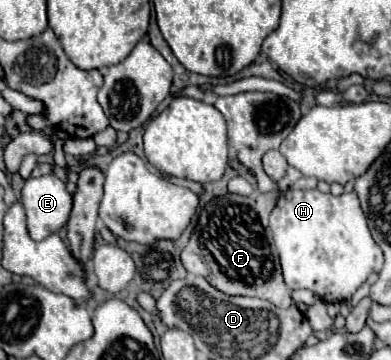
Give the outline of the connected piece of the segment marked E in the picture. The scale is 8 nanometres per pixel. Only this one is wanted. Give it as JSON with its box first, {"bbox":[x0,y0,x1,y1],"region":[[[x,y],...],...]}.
{"bbox":[21,175,73,241],"region":[[[43,175],[27,179],[21,191],[21,203],[27,213],[27,231],[31,233],[31,239],[41,241],[51,233],[59,233],[59,229],[67,223],[67,217],[71,213],[71,201],[73,197],[67,193],[67,187],[59,177]]]}

